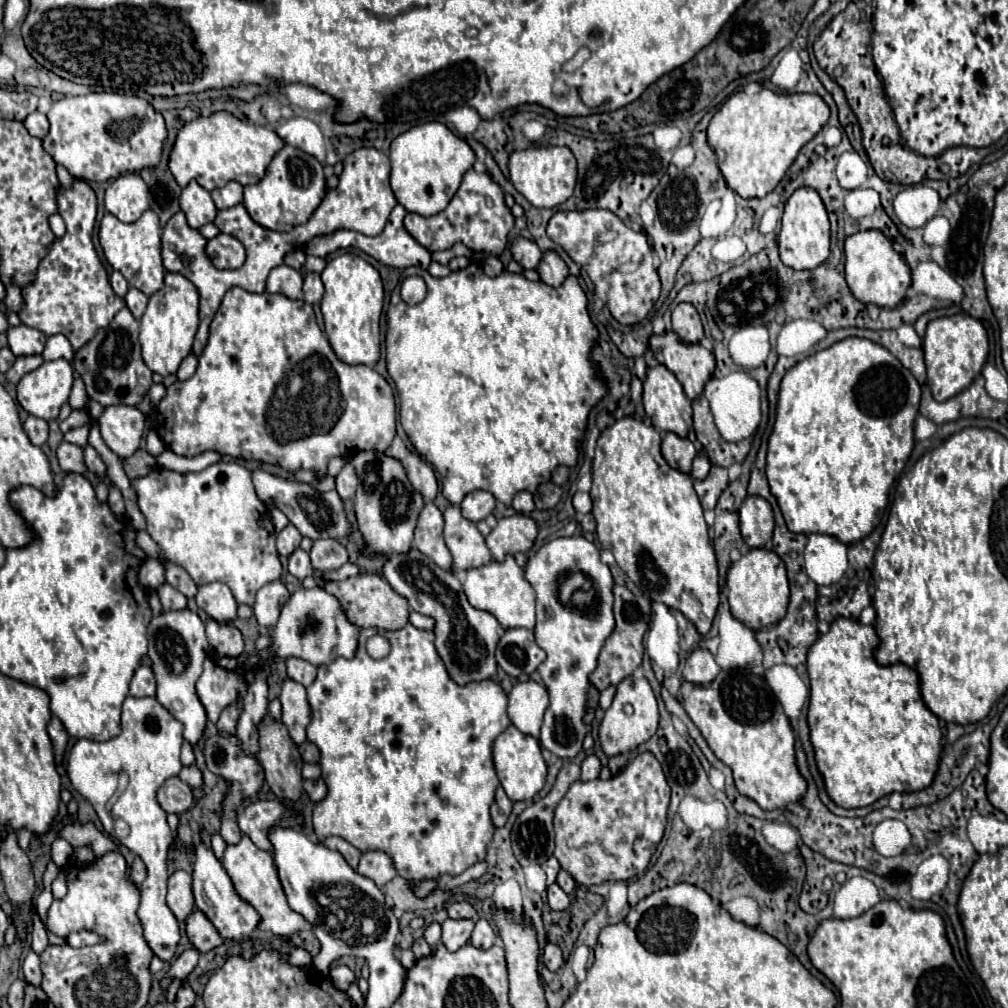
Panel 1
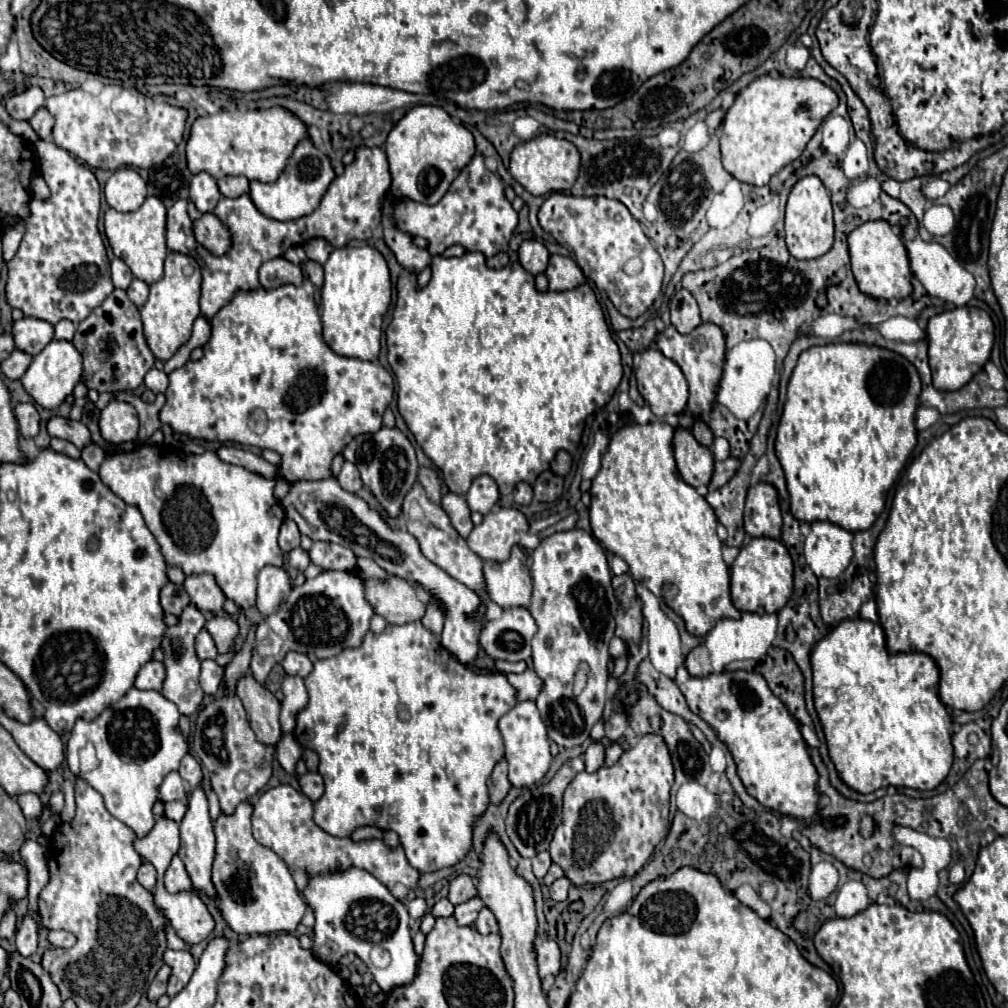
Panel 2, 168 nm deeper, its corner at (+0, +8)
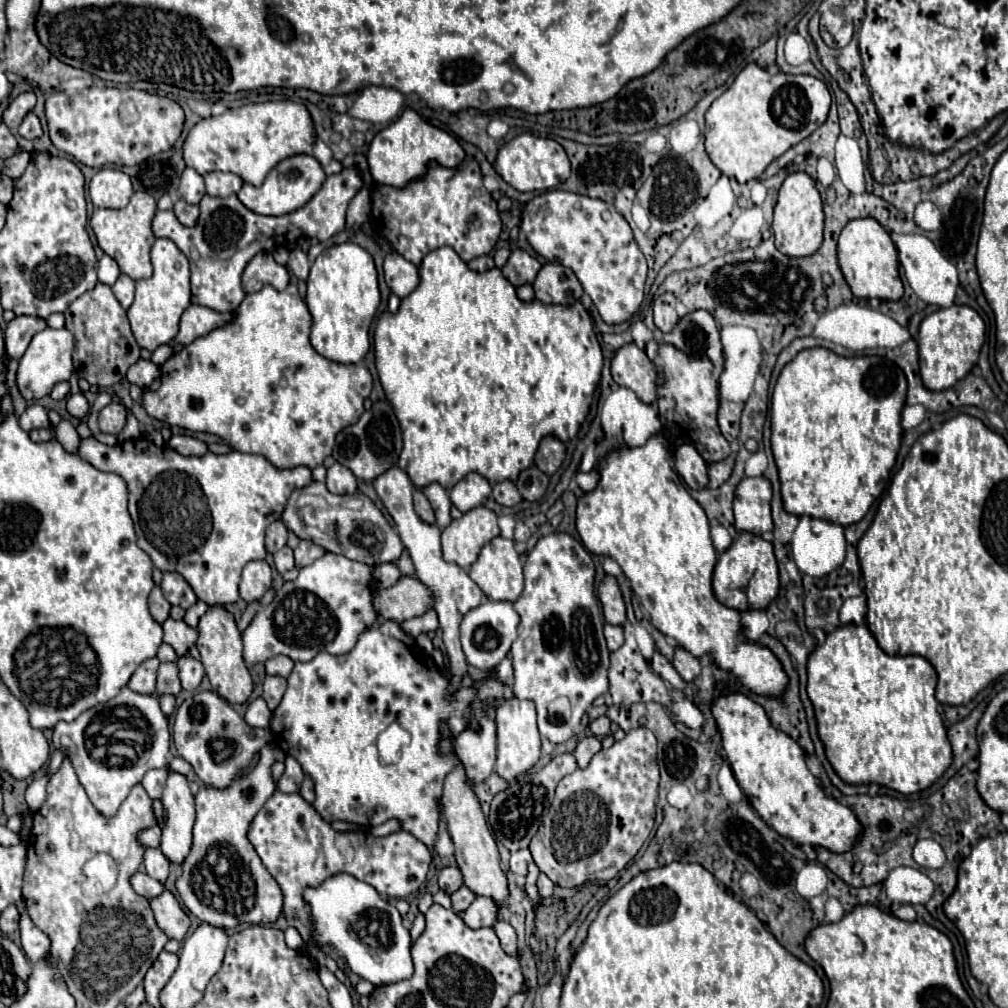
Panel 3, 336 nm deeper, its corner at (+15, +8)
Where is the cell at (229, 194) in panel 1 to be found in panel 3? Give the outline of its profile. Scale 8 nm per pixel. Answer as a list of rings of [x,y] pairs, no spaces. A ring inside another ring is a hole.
[[[213,171],[205,175],[205,185],[207,185],[207,195],[211,197],[229,197],[237,193],[243,185],[243,181],[235,173],[223,173],[223,171]]]

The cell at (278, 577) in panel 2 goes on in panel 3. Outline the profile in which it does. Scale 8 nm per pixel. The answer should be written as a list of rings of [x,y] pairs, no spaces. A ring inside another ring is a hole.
[[[251,561],[243,569],[239,593],[241,599],[251,603],[251,601],[261,601],[267,589],[271,587],[271,567],[267,561]]]

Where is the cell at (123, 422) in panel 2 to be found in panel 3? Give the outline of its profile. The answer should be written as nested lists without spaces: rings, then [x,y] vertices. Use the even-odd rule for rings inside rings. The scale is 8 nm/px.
[[[111,403],[105,409],[101,409],[101,413],[99,413],[99,429],[103,433],[117,435],[117,433],[121,433],[121,429],[125,425],[125,417],[127,417],[125,405]]]

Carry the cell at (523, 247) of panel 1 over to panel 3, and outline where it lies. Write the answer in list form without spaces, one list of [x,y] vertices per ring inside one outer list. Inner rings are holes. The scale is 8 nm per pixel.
[[[513,249],[501,271],[515,287],[519,287],[523,283],[533,283],[539,269],[541,263],[533,255],[529,255],[523,249]]]

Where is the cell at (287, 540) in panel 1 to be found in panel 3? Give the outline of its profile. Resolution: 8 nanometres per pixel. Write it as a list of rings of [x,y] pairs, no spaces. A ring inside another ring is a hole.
[[[273,521],[267,527],[267,537],[265,537],[265,547],[269,553],[279,551],[281,547],[285,547],[287,543],[287,527],[283,525],[283,521]]]

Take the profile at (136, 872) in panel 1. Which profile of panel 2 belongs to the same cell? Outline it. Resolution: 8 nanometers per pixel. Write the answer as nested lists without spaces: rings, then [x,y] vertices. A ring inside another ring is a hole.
[[[148,861],[142,863],[142,867],[138,871],[138,883],[142,887],[146,887],[148,891],[154,891],[154,887],[156,887],[156,869],[154,869],[152,863],[148,863]]]

